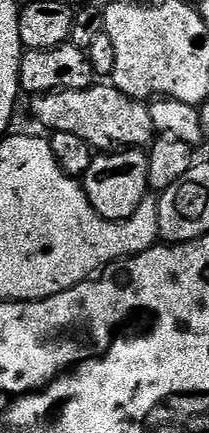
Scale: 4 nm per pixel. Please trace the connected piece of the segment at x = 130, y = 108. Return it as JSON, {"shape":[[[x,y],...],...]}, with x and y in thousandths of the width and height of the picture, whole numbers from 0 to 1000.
{"shape":[[[464,189],[440,203],[397,208],[244,212],[163,231],[177,233],[158,240],[158,268],[196,277],[239,307],[359,309],[488,353],[608,342],[694,346],[742,323],[708,242],[627,229],[522,189]]]}

